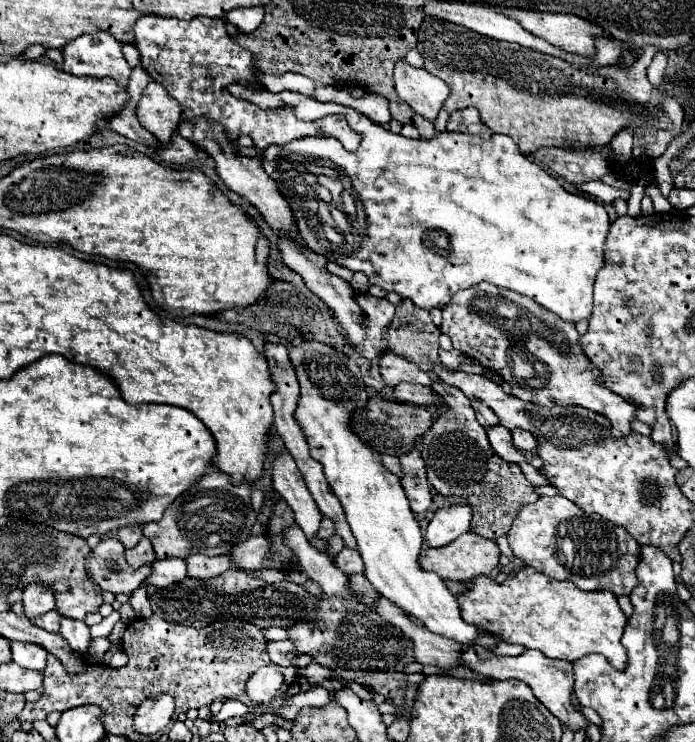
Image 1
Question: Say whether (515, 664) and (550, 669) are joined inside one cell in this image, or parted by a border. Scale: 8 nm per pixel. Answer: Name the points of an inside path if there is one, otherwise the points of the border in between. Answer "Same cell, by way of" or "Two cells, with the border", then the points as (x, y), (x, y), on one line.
Same cell, by way of (533, 666)

